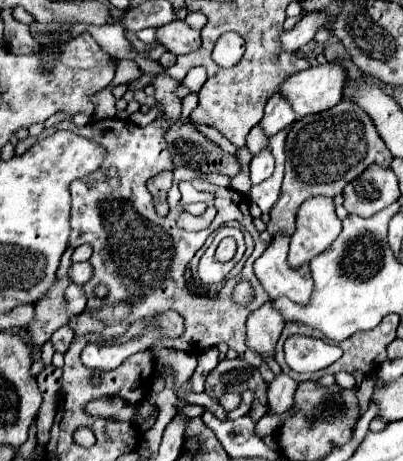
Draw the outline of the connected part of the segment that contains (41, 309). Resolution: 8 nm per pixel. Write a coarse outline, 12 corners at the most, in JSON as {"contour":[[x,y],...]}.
{"contour":[[73,248],[59,260],[55,284],[35,304],[25,326],[31,344],[43,346],[69,322],[63,292]]}

